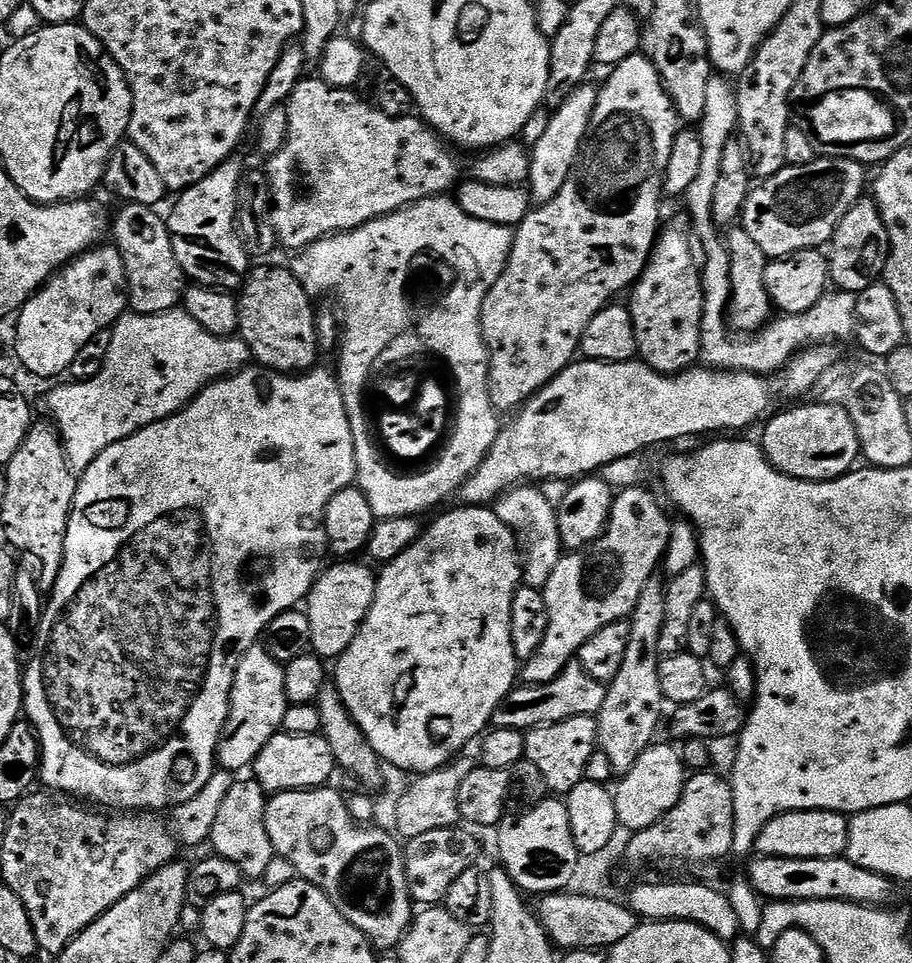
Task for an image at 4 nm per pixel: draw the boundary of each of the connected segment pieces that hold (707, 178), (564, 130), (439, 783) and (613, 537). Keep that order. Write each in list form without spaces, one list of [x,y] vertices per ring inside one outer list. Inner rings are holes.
[[[713,74],[706,89],[706,110],[702,114],[698,131],[702,142],[702,170],[698,170],[698,178],[694,178],[694,186],[690,186],[686,197],[694,231],[704,243],[704,313],[700,327],[700,360],[707,367],[726,372],[758,372],[775,374],[785,368],[789,360],[797,352],[811,348],[814,344],[841,342],[856,331],[856,293],[829,290],[824,297],[810,310],[802,314],[776,318],[755,334],[737,338],[730,331],[726,319],[730,290],[730,258],[721,233],[712,222],[712,203],[714,202],[714,186],[718,186],[718,178],[722,170],[722,150],[737,135],[740,127],[738,114],[738,98],[733,81],[727,75]]]
[[[585,82],[580,85],[566,102],[562,102],[560,108],[555,109],[549,118],[549,126],[543,131],[542,138],[538,139],[536,145],[530,148],[532,162],[528,171],[526,181],[526,192],[537,205],[550,202],[566,186],[566,178],[574,170],[576,160],[580,156],[580,148],[584,145],[584,139],[588,137],[590,118],[594,114],[596,97],[598,95],[597,85],[592,82]]]
[[[461,754],[438,770],[417,775],[413,779],[416,781],[401,794],[400,801],[396,804],[395,831],[405,841],[418,838],[418,834],[430,834],[430,830],[454,828],[461,823],[462,817],[458,806],[460,787],[462,781],[466,779],[466,774],[470,774],[478,767],[477,757],[468,755]]]
[[[644,486],[623,489],[612,501],[612,517],[608,520],[603,536],[599,536],[595,544],[564,554],[554,567],[554,572],[542,589],[546,598],[546,610],[550,610],[550,626],[546,626],[546,638],[542,638],[538,654],[523,661],[522,680],[525,685],[545,684],[558,678],[564,667],[573,663],[580,647],[590,642],[590,638],[594,638],[594,634],[598,634],[602,626],[628,620],[634,606],[638,606],[638,594],[642,594],[642,586],[646,586],[648,579],[657,575],[658,565],[663,561],[668,540],[672,537],[670,519],[656,505],[655,498],[648,490]]]

